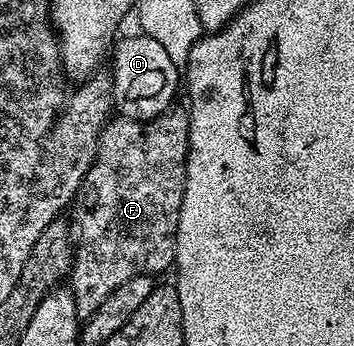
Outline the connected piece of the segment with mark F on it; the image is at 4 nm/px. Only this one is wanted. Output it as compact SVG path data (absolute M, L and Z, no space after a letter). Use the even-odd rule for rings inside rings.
M184 108L167 110L148 122L116 116L104 127L96 158L88 170L88 177L80 185L80 193L74 199L74 230L78 241L74 246L70 289L76 315L81 320L94 316L94 312L98 312L98 304L102 304L102 300L106 300L106 296L110 296L118 284L126 284L126 280L134 280L134 276L160 276L163 270L173 269L178 216L186 188L189 132L188 110Z

